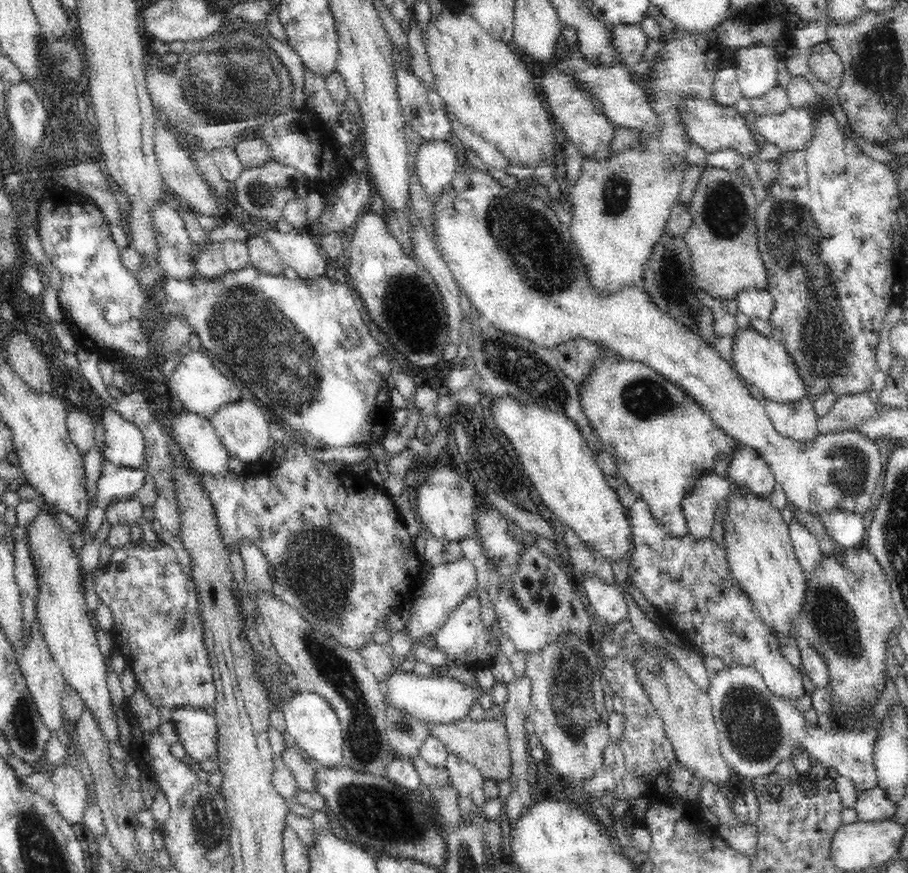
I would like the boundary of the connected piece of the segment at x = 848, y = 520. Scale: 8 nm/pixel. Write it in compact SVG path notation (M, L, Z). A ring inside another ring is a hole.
M840 508L818 512L820 522L828 534L843 548L852 549L862 545L865 524L861 516L848 513Z

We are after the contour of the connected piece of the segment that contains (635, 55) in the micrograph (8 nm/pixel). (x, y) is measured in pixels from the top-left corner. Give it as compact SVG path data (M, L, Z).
M641 23L613 25L612 34L614 44L630 66L642 62L650 37L644 32Z

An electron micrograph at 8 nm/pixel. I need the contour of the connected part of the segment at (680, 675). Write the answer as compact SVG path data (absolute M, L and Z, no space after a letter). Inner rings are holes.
M666 656L663 661L664 680L648 676L644 669L637 669L637 671L646 692L651 696L651 702L664 717L667 737L672 743L674 754L684 768L695 776L708 779L727 792L732 778L731 768L719 745L720 734L713 720L708 697L674 660Z

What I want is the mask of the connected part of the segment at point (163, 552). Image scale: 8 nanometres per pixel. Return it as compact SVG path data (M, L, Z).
M143 540L141 547L135 547L132 544L126 545L124 548L118 549L111 554L111 559L102 573L95 579L95 592L99 596L99 600L102 600L113 612L114 624L110 632L114 636L114 644L116 644L116 650L122 653L122 656L128 660L129 668L133 670L137 677L138 688L146 695L148 701L158 708L184 708L192 707L196 710L204 709L205 706L215 704L216 689L214 689L214 683L212 683L212 671L210 671L210 665L208 665L208 657L204 652L204 643L202 642L202 627L200 627L200 616L198 613L198 607L196 607L196 589L192 588L192 579L182 572L176 553L171 549L169 545L161 545L160 547L153 547L146 544Z

